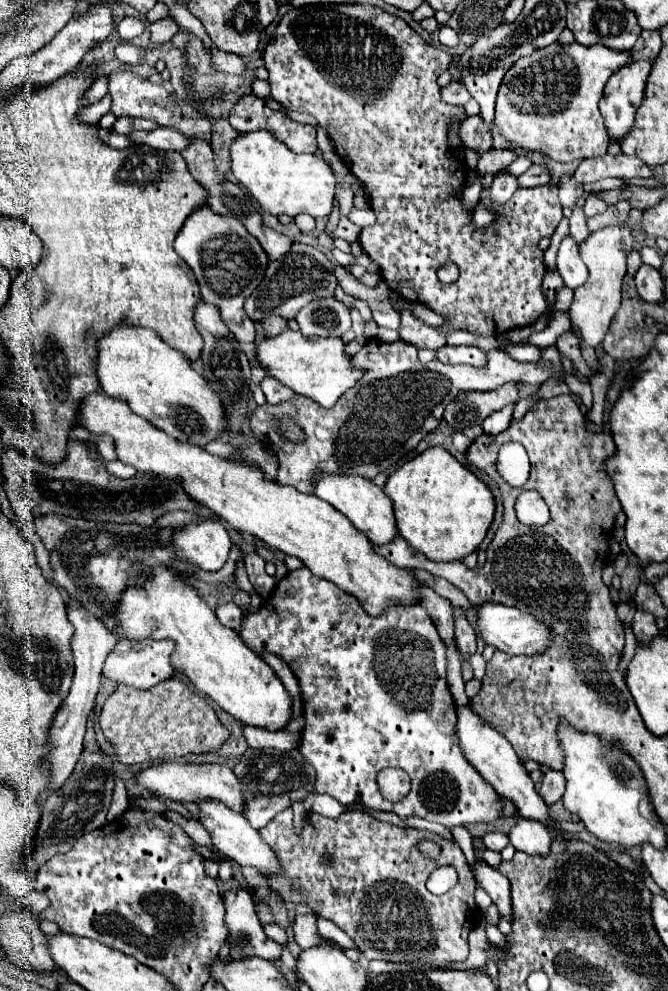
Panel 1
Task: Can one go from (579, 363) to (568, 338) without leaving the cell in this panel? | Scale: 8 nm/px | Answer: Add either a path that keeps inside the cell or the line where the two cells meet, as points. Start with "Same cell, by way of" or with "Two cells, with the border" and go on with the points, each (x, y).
Same cell, by way of (566, 350)

